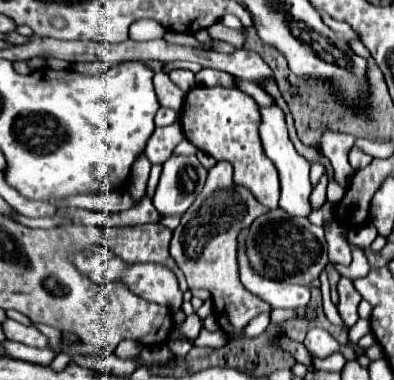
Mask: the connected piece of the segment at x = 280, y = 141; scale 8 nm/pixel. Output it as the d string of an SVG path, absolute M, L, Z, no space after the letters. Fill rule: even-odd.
M273 102L271 106L259 108L259 112L261 112L259 138L261 138L263 150L265 150L267 158L279 170L279 180L281 180L281 200L279 200L279 206L287 214L291 214L291 216L309 216L311 214L309 194L313 190L311 182L309 182L309 162L295 150L295 146L293 146L293 142L289 138L289 130L287 130L287 122L285 122L285 112L277 106L277 102Z

